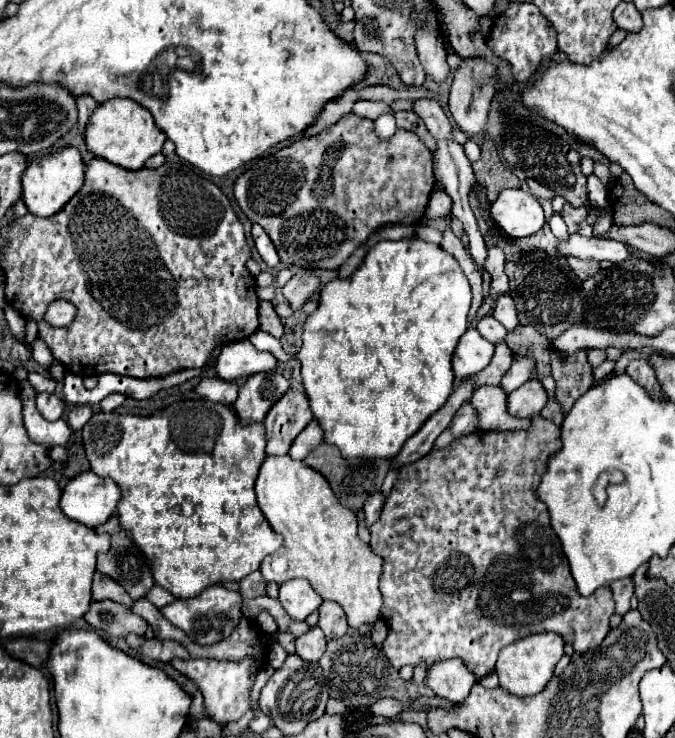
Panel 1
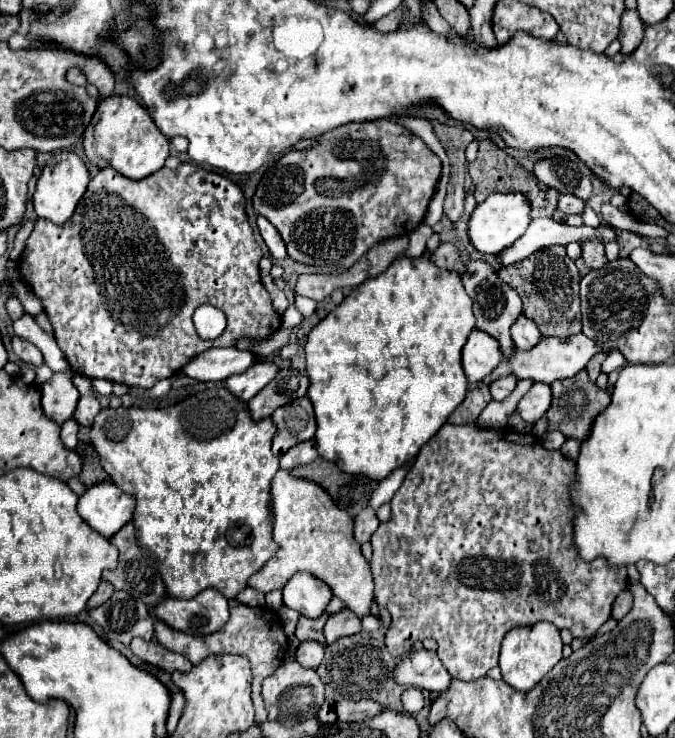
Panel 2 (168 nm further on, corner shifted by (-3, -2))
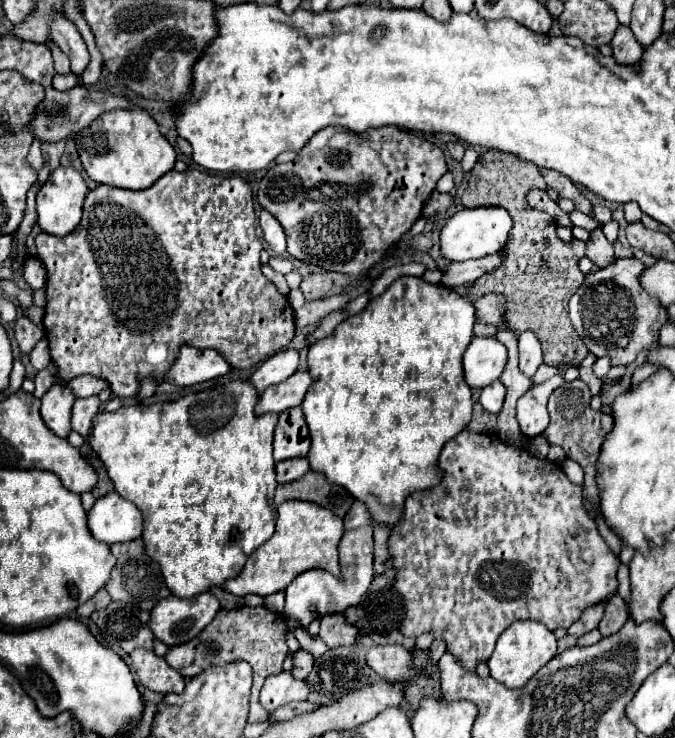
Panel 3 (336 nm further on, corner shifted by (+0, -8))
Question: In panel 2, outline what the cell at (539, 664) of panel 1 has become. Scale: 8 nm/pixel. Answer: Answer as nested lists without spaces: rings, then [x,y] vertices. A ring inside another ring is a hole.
[[[537,622],[533,626],[517,626],[511,628],[501,646],[501,656],[499,656],[499,668],[503,674],[503,680],[521,692],[531,690],[559,660],[561,660],[561,636],[559,630],[551,622]]]

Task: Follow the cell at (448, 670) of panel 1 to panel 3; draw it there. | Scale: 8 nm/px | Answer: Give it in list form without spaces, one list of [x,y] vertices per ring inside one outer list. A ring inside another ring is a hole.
[[[378,646],[366,654],[366,662],[382,680],[408,680],[414,682],[412,676],[412,656],[402,646]]]

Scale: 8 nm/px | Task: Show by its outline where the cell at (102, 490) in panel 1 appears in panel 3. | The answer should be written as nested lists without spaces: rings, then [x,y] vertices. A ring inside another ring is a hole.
[[[110,492],[98,498],[88,510],[88,528],[92,536],[104,544],[128,542],[140,538],[142,514],[132,502]]]

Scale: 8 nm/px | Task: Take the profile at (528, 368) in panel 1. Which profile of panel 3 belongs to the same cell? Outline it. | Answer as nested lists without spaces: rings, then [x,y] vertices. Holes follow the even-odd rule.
[[[496,380],[496,382],[488,384],[488,386],[482,390],[482,394],[480,394],[480,404],[482,404],[488,412],[498,414],[500,408],[502,408],[502,404],[504,404],[504,396],[506,396],[506,388],[504,388],[504,384],[502,384],[500,380]]]

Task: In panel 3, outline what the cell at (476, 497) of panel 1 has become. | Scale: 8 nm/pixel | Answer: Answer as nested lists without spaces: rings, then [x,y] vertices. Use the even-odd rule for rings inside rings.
[[[462,430],[458,436],[454,436],[446,446],[442,448],[442,454],[438,458],[440,468],[440,484],[432,488],[424,488],[420,492],[414,492],[404,502],[404,514],[398,520],[398,524],[392,528],[392,534],[388,538],[388,558],[392,560],[392,566],[396,568],[394,576],[394,592],[398,592],[404,600],[404,620],[400,626],[402,636],[406,638],[418,638],[420,634],[432,632],[436,640],[446,642],[446,650],[456,656],[456,660],[462,664],[464,670],[476,672],[478,664],[486,664],[492,656],[494,644],[498,636],[516,620],[536,620],[544,624],[548,630],[554,628],[568,628],[576,620],[580,620],[582,612],[608,602],[616,590],[618,590],[618,578],[616,572],[620,568],[620,558],[608,548],[604,538],[600,536],[596,522],[588,516],[584,504],[582,504],[582,488],[572,484],[562,470],[560,464],[554,464],[546,458],[536,458],[528,454],[526,448],[504,444],[496,434],[476,434]]]

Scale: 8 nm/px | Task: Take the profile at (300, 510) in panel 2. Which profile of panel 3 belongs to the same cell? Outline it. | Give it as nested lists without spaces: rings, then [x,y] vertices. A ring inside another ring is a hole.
[[[286,500],[278,508],[274,536],[252,554],[254,564],[246,564],[236,578],[224,584],[224,590],[236,596],[268,596],[286,590],[286,586],[306,570],[326,570],[332,576],[340,578],[338,544],[342,534],[344,522],[332,516],[332,512],[328,512],[326,508],[320,508],[318,504],[304,504],[304,500]]]

